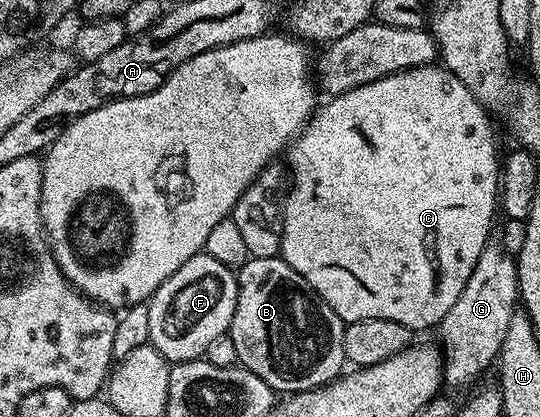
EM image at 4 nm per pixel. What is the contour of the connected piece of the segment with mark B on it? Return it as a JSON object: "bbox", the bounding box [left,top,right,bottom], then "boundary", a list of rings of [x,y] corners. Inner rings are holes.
{"bbox":[229,256,346,395],"boundary":[[[281,256],[251,257],[238,266],[236,276],[238,298],[229,334],[236,347],[239,365],[252,371],[252,375],[260,375],[260,379],[264,379],[264,383],[268,383],[268,387],[272,387],[278,395],[316,389],[343,372],[346,361],[344,323],[340,315],[336,315],[336,311],[332,311],[332,307],[328,307],[328,303],[318,297],[316,290],[290,264],[283,261]]]}

